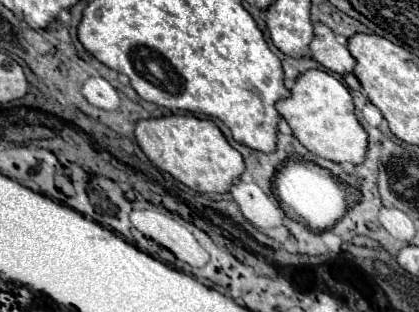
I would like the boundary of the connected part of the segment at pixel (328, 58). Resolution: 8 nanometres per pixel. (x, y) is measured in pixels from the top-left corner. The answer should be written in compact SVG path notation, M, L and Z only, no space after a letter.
M315 23L315 37L309 47L311 47L311 57L325 69L339 75L353 73L355 67L353 55L327 25Z

